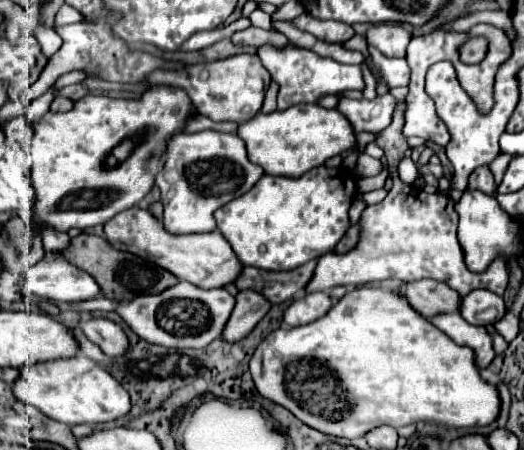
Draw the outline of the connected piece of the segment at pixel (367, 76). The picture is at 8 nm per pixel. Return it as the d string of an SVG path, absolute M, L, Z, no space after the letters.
M362 68L362 76L364 76L364 90L362 90L362 94L364 94L366 100L370 100L370 98L376 96L376 80L374 80L370 68Z

